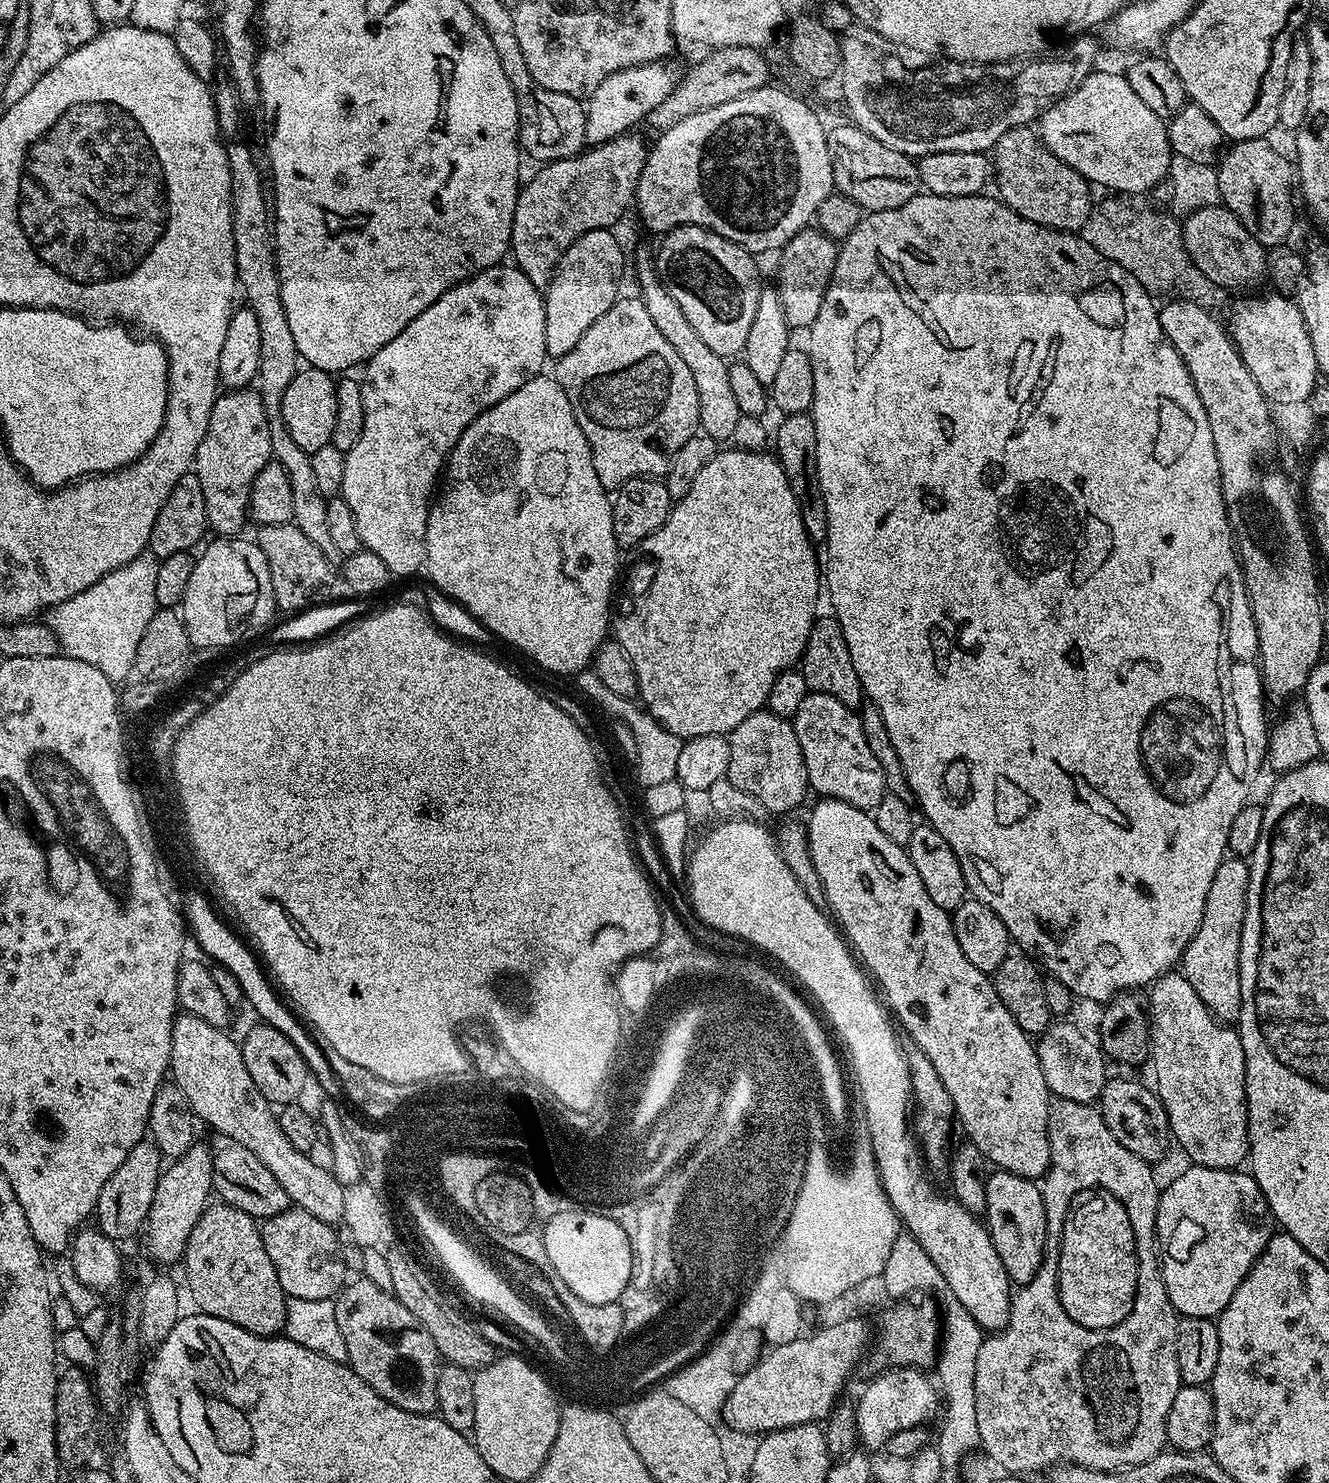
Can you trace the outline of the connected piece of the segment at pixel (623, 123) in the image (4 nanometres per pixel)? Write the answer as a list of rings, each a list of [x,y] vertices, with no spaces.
[[[672,62],[655,64],[639,64],[626,70],[618,70],[618,74],[610,74],[594,94],[586,97],[584,117],[586,118],[586,141],[595,146],[614,140],[617,136],[627,133],[636,123],[647,121],[650,110],[663,102],[666,94],[674,90],[678,79],[678,71]]]

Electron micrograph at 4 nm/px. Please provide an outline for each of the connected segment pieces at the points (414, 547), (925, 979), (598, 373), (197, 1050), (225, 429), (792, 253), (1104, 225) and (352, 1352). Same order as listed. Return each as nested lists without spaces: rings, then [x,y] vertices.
[[[504,267],[487,268],[447,288],[394,342],[386,342],[386,346],[363,365],[360,389],[366,418],[362,422],[362,438],[346,453],[346,475],[342,478],[340,495],[346,506],[350,506],[361,545],[378,554],[393,577],[412,576],[425,567],[430,501],[448,454],[458,438],[462,438],[466,426],[490,405],[502,402],[502,398],[514,394],[518,386],[545,371],[544,360],[547,361],[549,355],[541,289],[536,288],[520,268]]]
[[[820,798],[815,802],[817,804],[813,806],[808,820],[806,819],[808,849],[810,850],[810,858],[814,862],[814,870],[820,879],[823,899],[828,899],[828,904],[832,907],[833,912],[831,915],[838,925],[839,931],[846,937],[847,943],[858,957],[859,963],[866,969],[867,975],[878,985],[879,991],[882,993],[891,1015],[898,1021],[899,1027],[901,1029],[904,1027],[908,1031],[908,1036],[912,1039],[911,1043],[920,1048],[922,1054],[926,1054],[926,1058],[930,1058],[930,1066],[934,1066],[934,1070],[938,1070],[938,1078],[942,1082],[942,1086],[946,1086],[946,1090],[954,1102],[959,1127],[961,1124],[965,1134],[968,1135],[965,1136],[967,1143],[978,1146],[978,1150],[984,1155],[984,1159],[989,1165],[996,1164],[992,1166],[1005,1172],[1013,1172],[1027,1180],[1039,1181],[1050,1166],[1050,1142],[1048,1141],[1050,1093],[1043,1078],[1042,1066],[1039,1065],[1033,1037],[1024,1032],[1022,1026],[1018,1026],[1018,1022],[1014,1022],[1010,1010],[1006,1010],[1006,1006],[1002,1006],[1002,998],[998,998],[998,994],[994,990],[991,975],[978,970],[978,966],[974,966],[970,962],[970,958],[966,958],[966,954],[962,954],[962,946],[958,946],[958,938],[954,934],[951,915],[946,910],[942,910],[942,906],[935,904],[930,899],[930,894],[926,894],[926,886],[922,886],[922,878],[918,878],[918,870],[914,870],[914,862],[910,862],[907,851],[901,845],[890,842],[890,838],[886,838],[886,834],[882,834],[882,830],[878,830],[875,815],[871,811],[858,806],[850,806],[848,802],[841,800]]]
[[[638,298],[624,299],[616,299],[614,306],[610,306],[610,310],[606,310],[606,314],[602,314],[602,318],[598,318],[598,322],[594,322],[594,326],[590,326],[590,330],[586,330],[586,334],[582,334],[578,346],[574,346],[574,350],[570,350],[570,354],[561,356],[555,361],[556,372],[554,371],[554,378],[560,383],[562,390],[566,390],[566,398],[570,398],[574,418],[578,422],[578,426],[582,426],[582,434],[586,434],[586,442],[592,451],[594,474],[598,474],[598,482],[602,482],[602,486],[606,490],[615,490],[626,481],[634,479],[635,476],[663,477],[667,473],[674,454],[678,454],[678,449],[691,436],[697,435],[700,426],[698,386],[694,386],[694,374],[690,374],[690,366],[686,366],[686,362],[682,362],[682,357],[674,351],[674,346],[670,346],[670,342],[666,342],[665,336],[656,329],[644,303]]]
[[[177,1015],[172,1023],[172,1062],[171,1079],[180,1087],[182,1094],[192,1107],[192,1115],[197,1121],[209,1124],[213,1133],[234,1138],[242,1142],[250,1154],[254,1154],[278,1178],[282,1190],[286,1190],[289,1201],[295,1207],[310,1214],[322,1222],[336,1226],[344,1216],[345,1185],[336,1181],[327,1167],[315,1164],[309,1153],[299,1152],[282,1134],[282,1126],[273,1105],[254,1086],[246,1062],[242,1062],[240,1044],[222,1028],[210,1026],[197,1016]]]
[[[251,387],[233,388],[217,395],[214,410],[210,410],[210,426],[206,430],[206,438],[202,438],[202,446],[198,446],[194,465],[198,482],[202,482],[202,498],[206,498],[208,528],[216,531],[217,537],[236,538],[243,533],[240,531],[243,530],[244,523],[249,523],[250,520],[248,503],[252,493],[252,483],[254,478],[258,478],[258,470],[262,470],[262,466],[266,466],[271,460],[270,426],[259,391]]]
[[[816,226],[803,228],[779,249],[780,265],[776,268],[774,287],[780,296],[789,329],[811,329],[814,318],[818,318],[818,310],[822,310],[822,298],[832,280],[837,251],[837,241],[832,240]]]
[[[1136,194],[1109,196],[1100,206],[1099,212],[1089,216],[1079,231],[1079,235],[1098,254],[1108,261],[1122,266],[1123,269],[1138,278],[1143,288],[1153,296],[1159,294],[1196,294],[1207,285],[1207,280],[1193,266],[1188,252],[1184,248],[1183,227],[1181,221],[1168,215],[1170,213],[1152,209],[1141,201]]]
[[[356,1278],[351,1282],[345,1283],[342,1291],[335,1297],[336,1313],[338,1314],[338,1330],[342,1330],[342,1338],[346,1342],[347,1365],[354,1370],[354,1374],[358,1374],[358,1378],[362,1378],[362,1382],[366,1382],[366,1386],[370,1386],[370,1390],[377,1392],[382,1398],[386,1398],[386,1402],[390,1402],[394,1406],[398,1406],[407,1412],[418,1412],[421,1414],[432,1414],[437,1411],[436,1406],[436,1380],[442,1367],[440,1351],[434,1346],[434,1338],[430,1338],[430,1334],[426,1334],[426,1330],[414,1318],[414,1314],[410,1314],[410,1310],[406,1310],[406,1306],[402,1306],[402,1302],[398,1302],[391,1292],[386,1290],[378,1290],[378,1286],[374,1286],[374,1282],[363,1278]]]

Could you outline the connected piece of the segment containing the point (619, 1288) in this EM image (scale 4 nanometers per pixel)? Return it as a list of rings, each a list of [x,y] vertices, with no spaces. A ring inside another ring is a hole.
[[[597,1211],[564,1212],[550,1218],[544,1240],[546,1254],[558,1277],[582,1302],[613,1302],[630,1282],[632,1254],[626,1232],[618,1222],[600,1216]]]

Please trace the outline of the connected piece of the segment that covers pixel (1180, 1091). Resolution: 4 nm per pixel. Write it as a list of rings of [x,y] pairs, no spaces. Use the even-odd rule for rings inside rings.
[[[1173,970],[1165,972],[1164,975],[1152,981],[1147,989],[1148,1000],[1146,996],[1146,1012],[1150,1017],[1150,1065],[1152,1072],[1156,1075],[1156,1084],[1154,1091],[1159,1096],[1162,1106],[1168,1115],[1168,1131],[1171,1139],[1180,1143],[1180,1148],[1189,1156],[1193,1165],[1202,1168],[1231,1168],[1233,1170],[1241,1167],[1240,1163],[1248,1160],[1248,1103],[1246,1102],[1246,1054],[1242,1050],[1239,1031],[1227,1023],[1221,1022],[1208,1013],[1208,1007],[1198,998],[1194,986],[1186,982],[1183,971]]]

